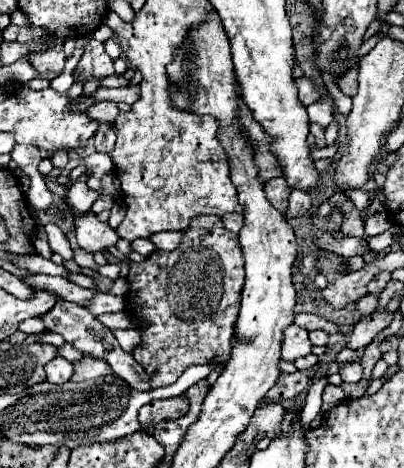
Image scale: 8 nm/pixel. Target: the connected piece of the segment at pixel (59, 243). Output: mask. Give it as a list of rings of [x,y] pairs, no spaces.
[[[46,222],[46,234],[48,234],[48,238],[50,238],[50,248],[52,248],[52,252],[60,254],[64,260],[72,260],[72,258],[74,258],[72,248],[68,246],[68,240],[66,240],[64,232],[62,232],[56,224]]]

